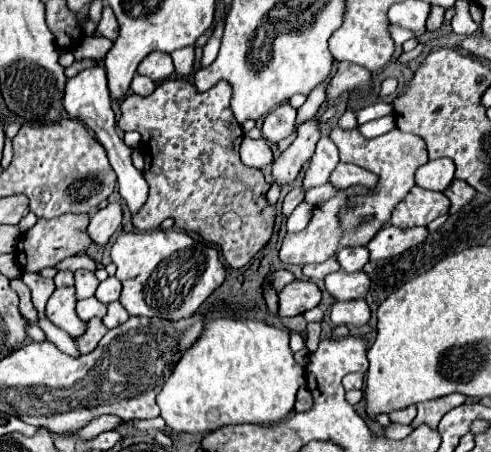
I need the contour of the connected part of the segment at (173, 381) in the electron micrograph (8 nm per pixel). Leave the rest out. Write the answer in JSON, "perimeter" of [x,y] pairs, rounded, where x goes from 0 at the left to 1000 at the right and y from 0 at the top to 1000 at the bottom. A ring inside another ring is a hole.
{"perimeter":[[[438,704],[418,717],[409,748],[360,801],[348,836],[320,876],[320,894],[344,956],[409,960],[466,938],[560,938],[597,907],[613,854],[621,854],[621,819],[597,796],[585,730],[507,704]]]}

